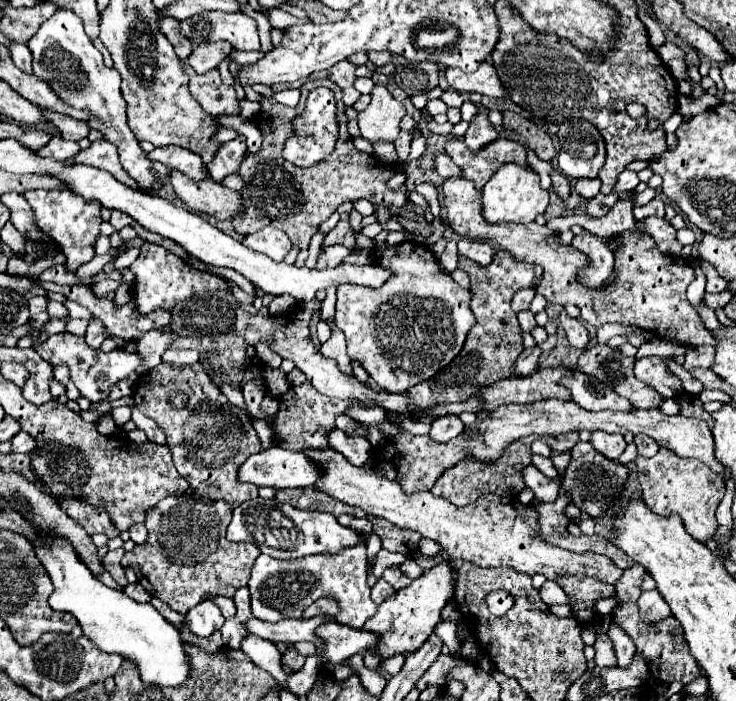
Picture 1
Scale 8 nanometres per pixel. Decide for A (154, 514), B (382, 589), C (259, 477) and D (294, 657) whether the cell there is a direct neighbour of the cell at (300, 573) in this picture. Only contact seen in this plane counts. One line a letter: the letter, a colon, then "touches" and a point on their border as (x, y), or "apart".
A: touches (251, 569)
B: touches (371, 598)
C: apart
D: apart

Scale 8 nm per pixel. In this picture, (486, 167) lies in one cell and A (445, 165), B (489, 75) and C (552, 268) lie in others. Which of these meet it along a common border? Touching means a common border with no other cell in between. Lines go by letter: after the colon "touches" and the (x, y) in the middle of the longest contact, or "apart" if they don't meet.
A: touches (454, 163)
B: apart
C: touches (472, 183)

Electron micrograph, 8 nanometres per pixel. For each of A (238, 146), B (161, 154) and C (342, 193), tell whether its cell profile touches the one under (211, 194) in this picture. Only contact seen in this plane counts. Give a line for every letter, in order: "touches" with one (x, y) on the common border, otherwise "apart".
A: touches (214, 180)
B: touches (188, 176)
C: touches (242, 205)

